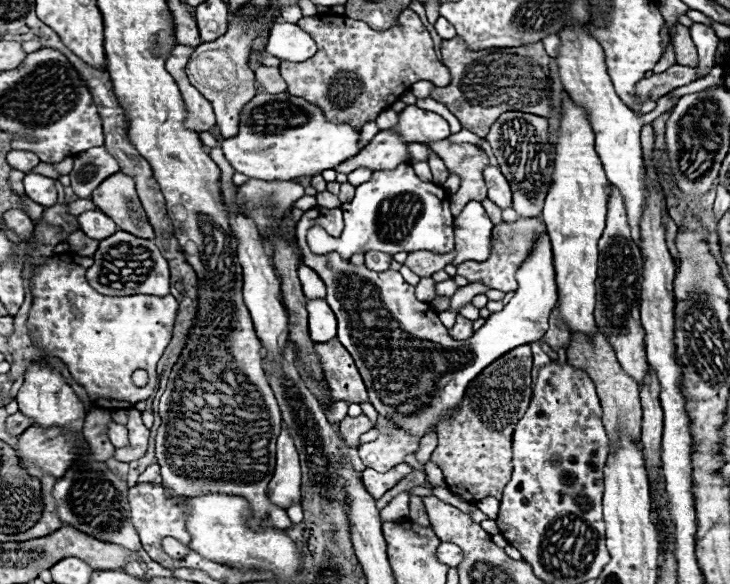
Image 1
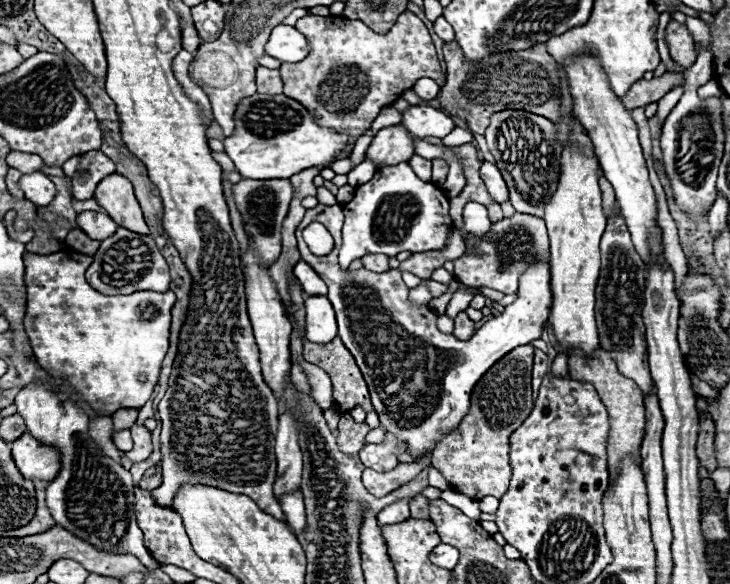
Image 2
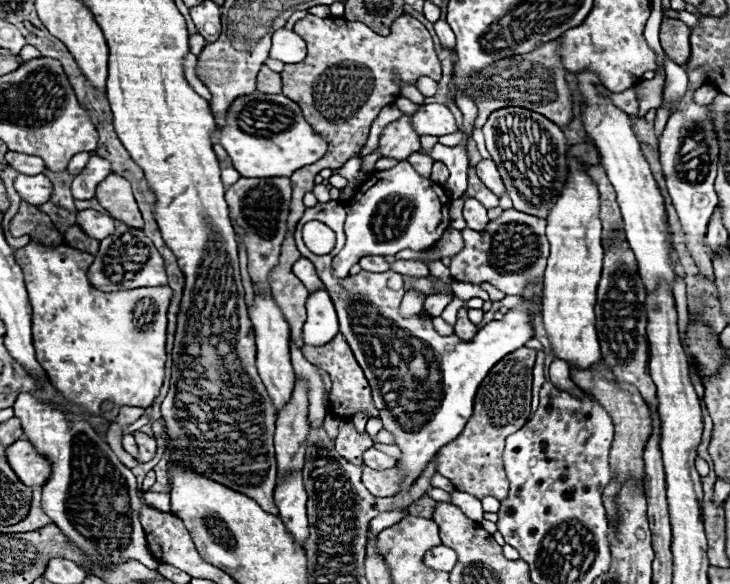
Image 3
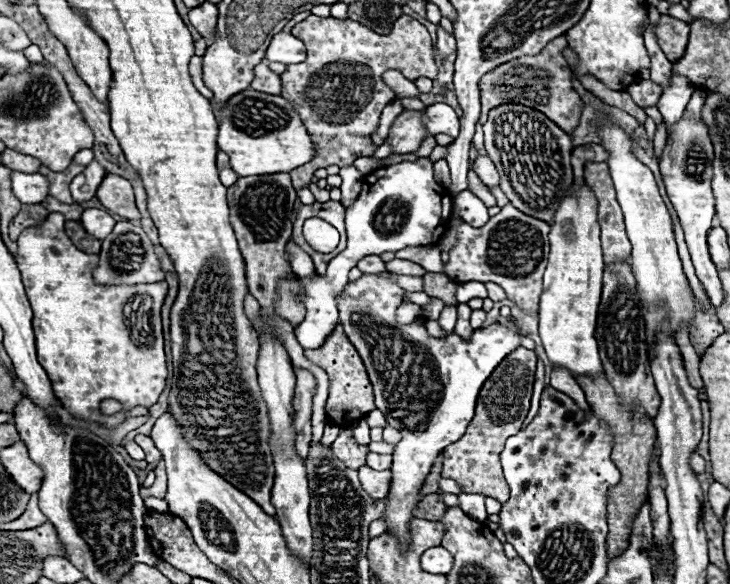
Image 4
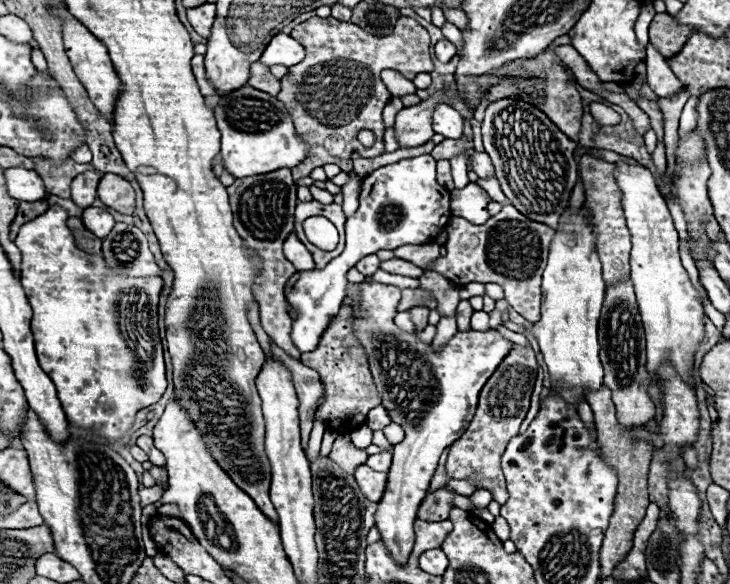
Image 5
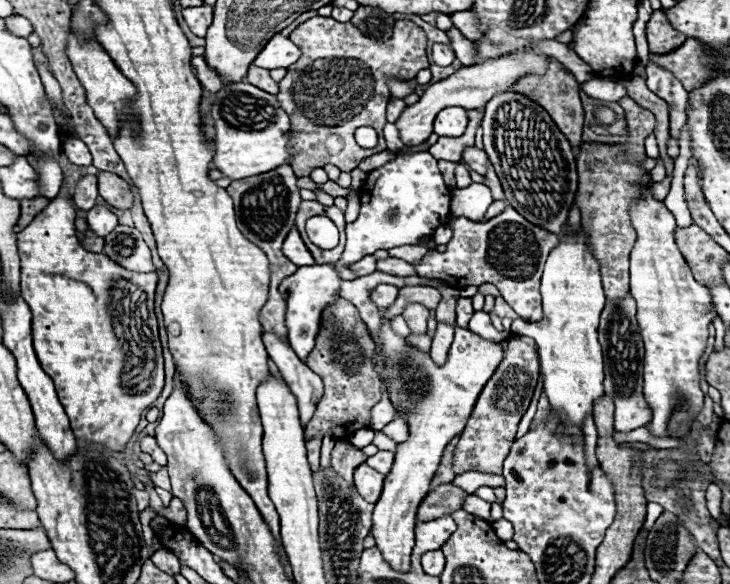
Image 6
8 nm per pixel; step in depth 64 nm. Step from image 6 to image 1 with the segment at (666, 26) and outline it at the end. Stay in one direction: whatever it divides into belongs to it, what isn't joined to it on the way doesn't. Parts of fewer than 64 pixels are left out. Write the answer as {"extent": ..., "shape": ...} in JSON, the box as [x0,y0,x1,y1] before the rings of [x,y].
{"extent":[670,24,698,68],"shape":[[[674,24],[670,28],[670,38],[672,38],[676,62],[682,64],[682,66],[694,68],[696,62],[698,62],[698,54],[696,54],[696,46],[694,46],[694,42],[690,38],[688,28],[682,26],[682,24]]]}

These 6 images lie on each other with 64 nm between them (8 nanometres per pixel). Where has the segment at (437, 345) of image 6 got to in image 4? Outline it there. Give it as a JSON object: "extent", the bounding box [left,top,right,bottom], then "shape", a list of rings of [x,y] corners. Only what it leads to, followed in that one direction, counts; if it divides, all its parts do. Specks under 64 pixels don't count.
{"extent":[438,308,456,336],"shape":[[[444,308],[440,318],[438,318],[442,330],[444,330],[444,336],[452,334],[454,332],[454,324],[456,324],[456,308]]]}

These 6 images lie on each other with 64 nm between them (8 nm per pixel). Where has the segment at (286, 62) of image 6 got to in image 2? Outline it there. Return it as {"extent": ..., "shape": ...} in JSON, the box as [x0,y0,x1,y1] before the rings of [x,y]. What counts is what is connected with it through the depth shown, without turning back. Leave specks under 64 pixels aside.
{"extent":[266,24,308,62],"shape":[[[286,24],[276,26],[266,44],[266,54],[278,58],[280,62],[300,62],[308,56],[308,52],[306,38],[296,28]]]}

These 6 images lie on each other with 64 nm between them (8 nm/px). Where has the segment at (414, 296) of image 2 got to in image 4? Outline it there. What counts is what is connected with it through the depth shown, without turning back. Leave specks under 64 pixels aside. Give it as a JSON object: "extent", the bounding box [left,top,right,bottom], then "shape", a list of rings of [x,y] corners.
{"extent":[398,304,420,324],"shape":[[[402,304],[400,308],[398,308],[398,322],[402,322],[402,324],[410,324],[410,322],[414,322],[416,320],[416,314],[418,314],[418,310],[420,310],[420,306],[416,306],[416,304]]]}

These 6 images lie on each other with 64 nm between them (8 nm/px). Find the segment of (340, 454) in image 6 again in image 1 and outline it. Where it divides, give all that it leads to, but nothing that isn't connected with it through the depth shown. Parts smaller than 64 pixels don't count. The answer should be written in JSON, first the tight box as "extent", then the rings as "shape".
{"extent":[338,414,372,448],"shape":[[[362,414],[358,418],[352,418],[352,416],[346,416],[340,426],[338,426],[338,432],[340,432],[340,438],[344,440],[344,444],[348,448],[358,448],[360,446],[360,436],[368,430],[372,430],[372,422]]]}

